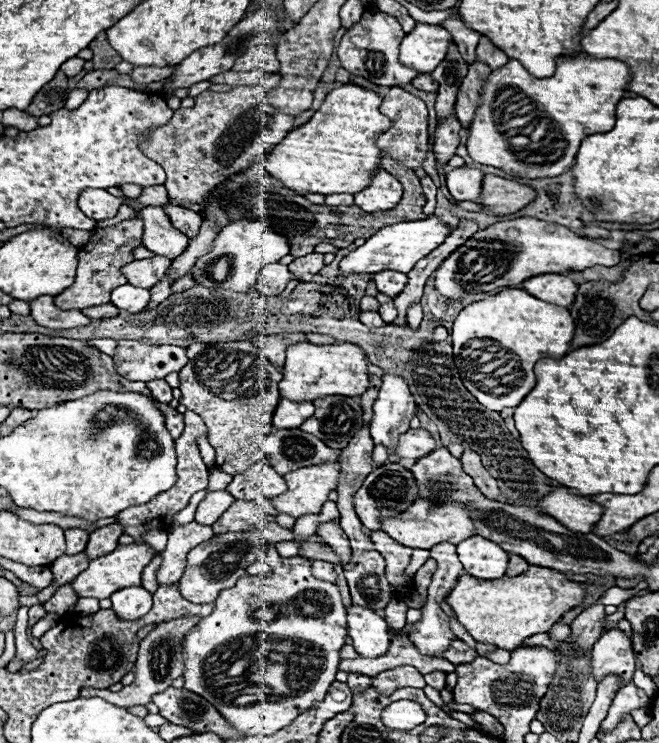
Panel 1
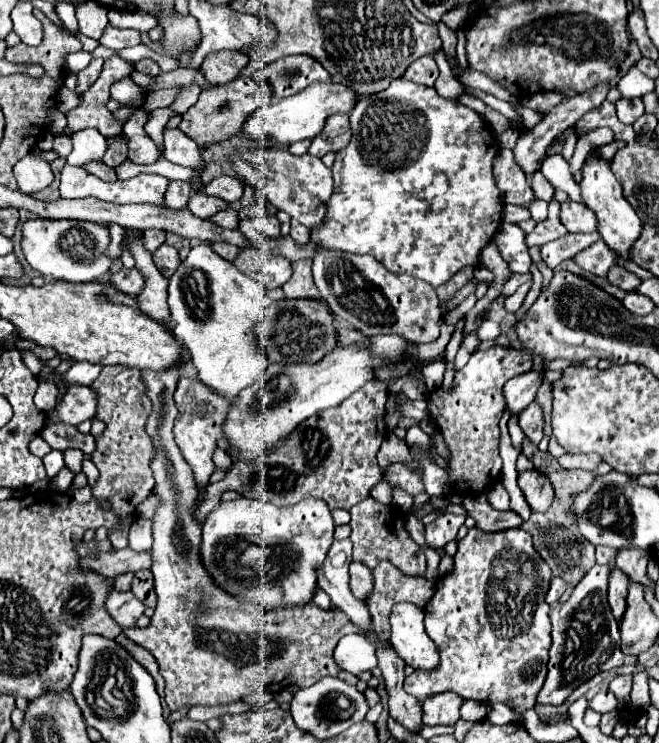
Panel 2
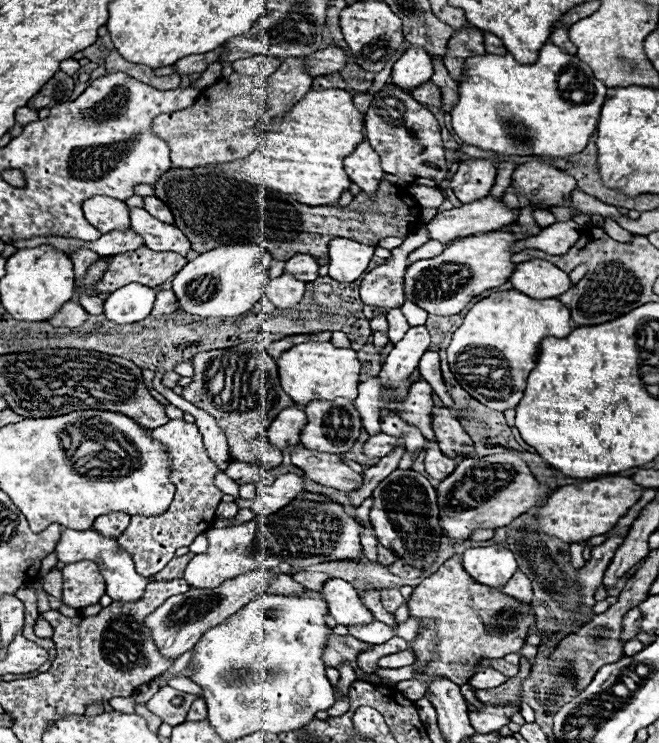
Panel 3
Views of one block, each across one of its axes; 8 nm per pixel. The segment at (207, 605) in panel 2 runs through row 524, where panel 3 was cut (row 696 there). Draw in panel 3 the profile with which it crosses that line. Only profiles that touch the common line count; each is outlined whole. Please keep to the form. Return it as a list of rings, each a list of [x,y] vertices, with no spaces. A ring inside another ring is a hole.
[[[164,686],[146,702],[146,708],[150,712],[154,712],[156,716],[160,716],[162,722],[166,722],[170,726],[178,726],[184,722],[186,712],[190,710],[190,706],[196,698],[198,698],[196,694],[186,694],[186,692],[170,688],[170,686]]]

